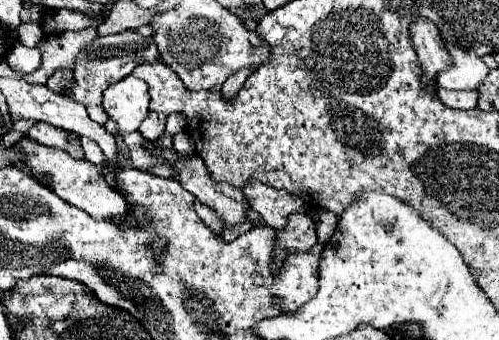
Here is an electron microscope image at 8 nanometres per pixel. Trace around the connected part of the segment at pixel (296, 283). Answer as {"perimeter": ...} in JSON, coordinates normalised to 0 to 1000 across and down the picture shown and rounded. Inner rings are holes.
{"perimeter":[[[629,721],[621,744],[581,750],[573,785],[561,803],[545,809],[551,829],[563,829],[567,876],[571,876],[571,918],[589,918],[621,885],[637,856],[637,774],[649,721]]]}

